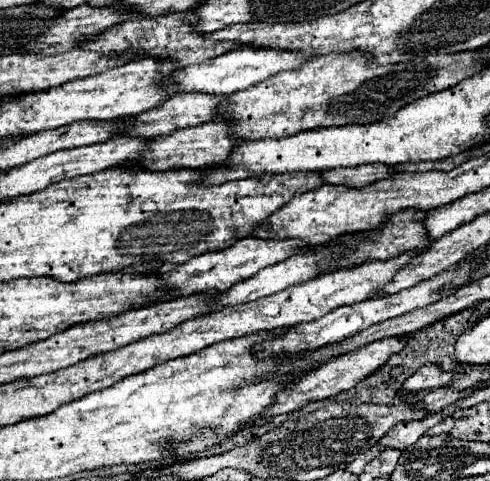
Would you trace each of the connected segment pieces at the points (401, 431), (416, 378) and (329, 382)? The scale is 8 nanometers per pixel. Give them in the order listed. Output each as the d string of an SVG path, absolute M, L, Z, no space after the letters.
M428 415L424 419L418 421L408 421L408 423L398 423L396 427L392 427L392 431L388 431L388 435L384 435L384 439L380 439L380 443L376 443L376 447L372 447L374 451L384 451L384 449L398 449L404 451L408 447L412 447L426 429L430 429L436 419L440 415Z
M426 363L422 365L412 377L408 377L404 381L404 389L406 391L432 391L432 389L438 389L438 387L446 387L450 381L452 381L454 373L444 373L440 367L436 367L434 363Z
M386 337L386 339L378 339L374 343L368 343L362 349L356 349L352 353L340 355L340 357L332 359L332 363L324 363L324 367L318 367L316 371L312 371L312 375L306 375L304 379L300 379L300 383L296 383L296 387L292 387L292 391L280 391L280 403L276 403L276 411L268 411L268 417L278 415L278 413L290 413L312 401L320 401L320 399L326 399L326 397L332 397L332 395L352 389L360 379L364 379L366 375L376 371L380 365L384 365L392 353L400 351L400 347L404 347L404 337Z

